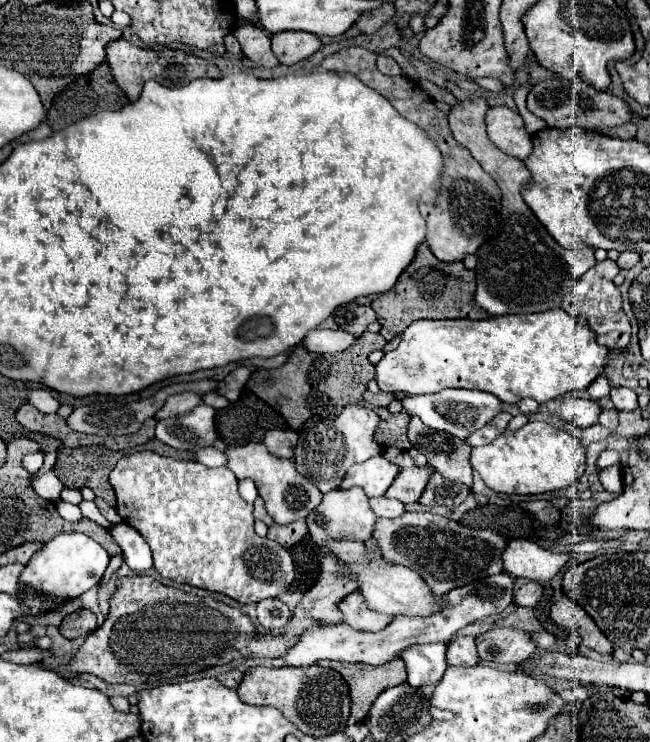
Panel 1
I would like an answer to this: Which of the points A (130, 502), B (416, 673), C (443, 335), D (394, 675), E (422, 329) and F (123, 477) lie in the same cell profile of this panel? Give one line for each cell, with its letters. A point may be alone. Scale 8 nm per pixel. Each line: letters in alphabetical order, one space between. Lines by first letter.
A F
B
C E
D

